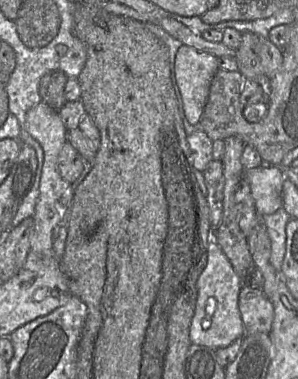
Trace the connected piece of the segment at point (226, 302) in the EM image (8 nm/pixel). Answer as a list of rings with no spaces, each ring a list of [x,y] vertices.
[[[212,238],[208,245],[206,265],[197,281],[197,301],[190,324],[192,344],[216,350],[244,337],[246,332],[238,308],[239,291],[243,284],[220,246]]]

